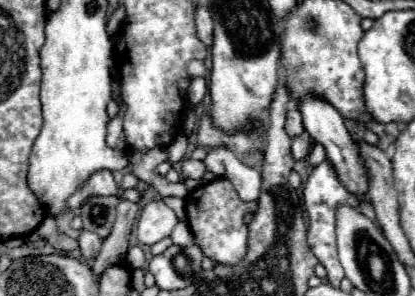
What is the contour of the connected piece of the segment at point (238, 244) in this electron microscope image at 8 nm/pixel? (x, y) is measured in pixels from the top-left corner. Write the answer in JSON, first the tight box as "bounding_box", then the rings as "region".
{"bounding_box":[185,178,258,264],"region":[[[215,178],[203,188],[195,188],[187,198],[191,198],[187,200],[185,208],[187,222],[195,236],[195,242],[203,248],[203,254],[223,264],[239,262],[247,252],[247,224],[243,218],[247,214],[255,213],[258,203],[241,202],[227,178]]]}

